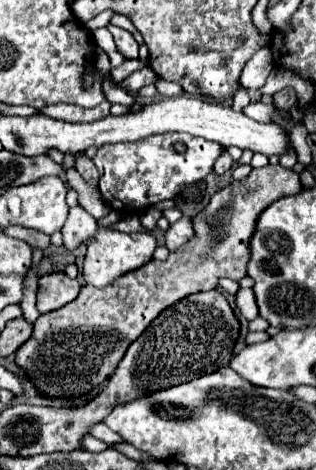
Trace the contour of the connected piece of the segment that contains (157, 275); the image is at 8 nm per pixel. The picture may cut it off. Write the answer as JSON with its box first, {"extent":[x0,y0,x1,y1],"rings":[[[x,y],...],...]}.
{"extent":[16,164,300,396],"rings":[[[280,164],[252,168],[244,180],[234,180],[210,198],[210,204],[194,216],[196,234],[192,240],[170,252],[166,260],[150,260],[104,288],[86,284],[70,304],[40,314],[30,340],[16,352],[16,364],[26,370],[42,394],[80,396],[90,392],[116,370],[130,342],[134,342],[164,308],[194,292],[216,288],[220,278],[244,278],[246,258],[250,258],[248,240],[258,214],[274,200],[298,194],[300,190],[300,176],[294,170]]]}

